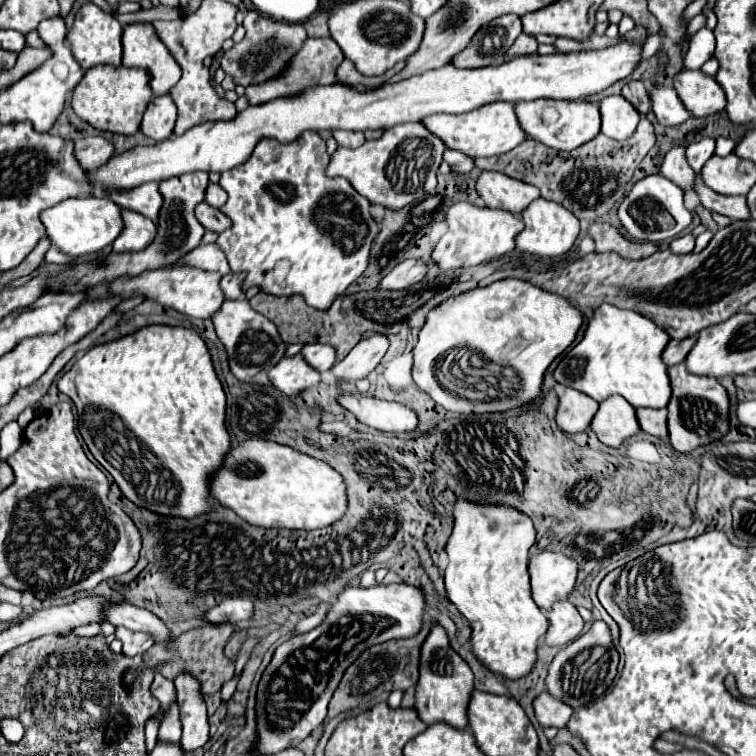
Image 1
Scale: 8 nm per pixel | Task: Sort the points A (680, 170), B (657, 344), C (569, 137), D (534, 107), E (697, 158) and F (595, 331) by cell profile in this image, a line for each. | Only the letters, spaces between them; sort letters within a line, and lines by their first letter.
A
B F
C D
E

